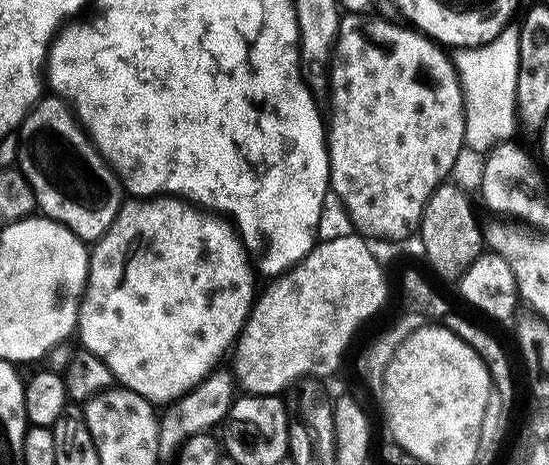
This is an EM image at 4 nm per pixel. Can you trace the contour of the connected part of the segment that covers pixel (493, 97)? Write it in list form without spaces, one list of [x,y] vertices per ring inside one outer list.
[[[509,24],[494,40],[484,46],[465,46],[451,55],[452,65],[460,77],[460,88],[464,91],[464,145],[470,151],[487,155],[495,146],[515,139],[518,131],[518,111],[516,108],[516,89],[518,88],[518,72],[520,71],[520,33],[521,27]]]

